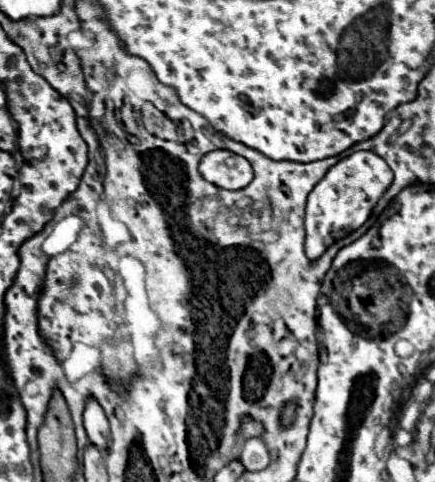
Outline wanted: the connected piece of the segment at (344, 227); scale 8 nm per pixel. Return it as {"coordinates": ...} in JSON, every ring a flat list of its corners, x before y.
{"coordinates":[[356,151,340,159,324,179,312,189,306,205,306,255,318,259,334,241,346,237,350,231,362,227,370,217,374,205,392,185,394,173,382,157,374,151]]}

